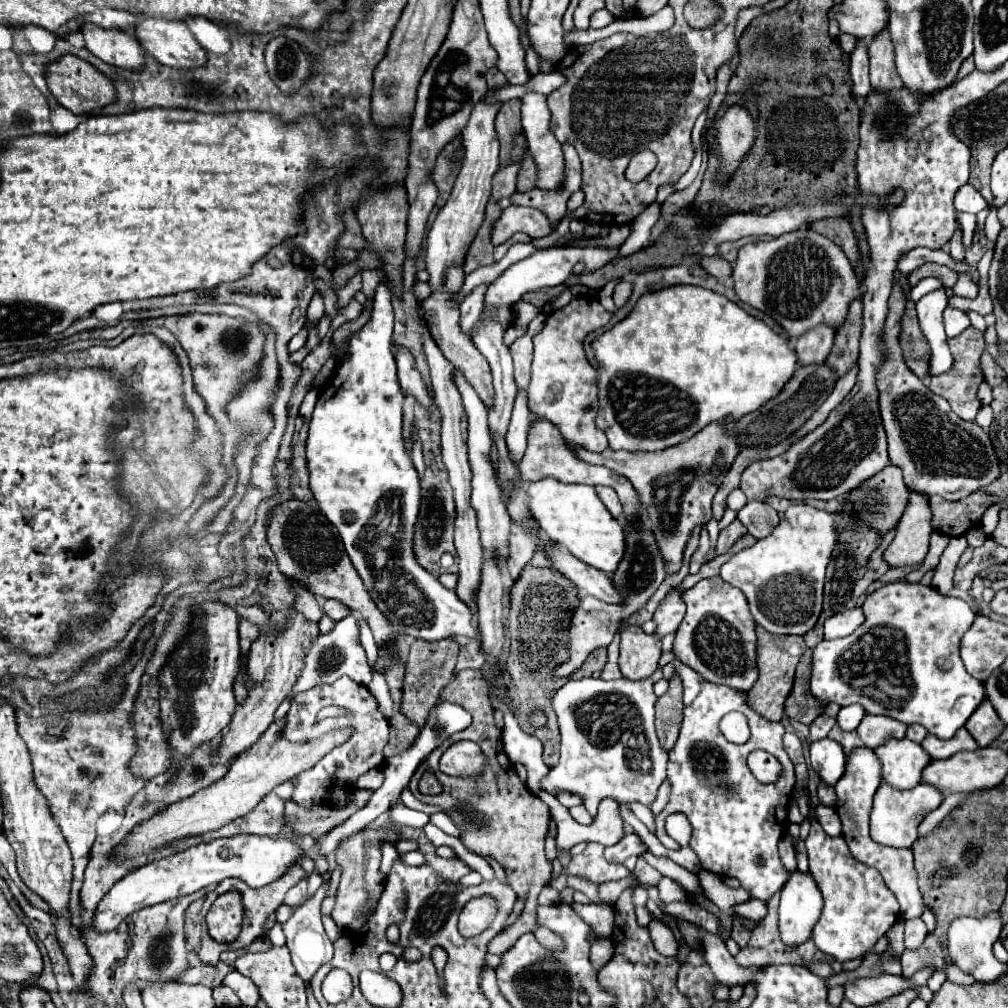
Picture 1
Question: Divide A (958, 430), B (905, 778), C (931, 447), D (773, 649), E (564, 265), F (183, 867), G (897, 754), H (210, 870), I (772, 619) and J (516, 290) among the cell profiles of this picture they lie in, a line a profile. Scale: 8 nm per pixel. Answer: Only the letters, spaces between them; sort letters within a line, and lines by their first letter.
A C
B G
D
E J
F H
I

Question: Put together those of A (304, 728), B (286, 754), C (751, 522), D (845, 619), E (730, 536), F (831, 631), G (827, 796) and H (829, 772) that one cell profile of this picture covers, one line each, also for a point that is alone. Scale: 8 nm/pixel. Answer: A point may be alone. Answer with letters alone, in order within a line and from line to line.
A
B
C
D F
E
G
H

